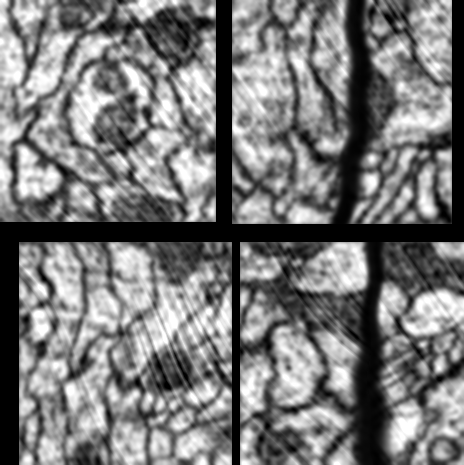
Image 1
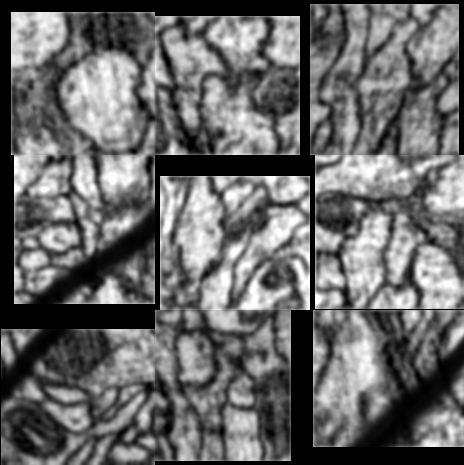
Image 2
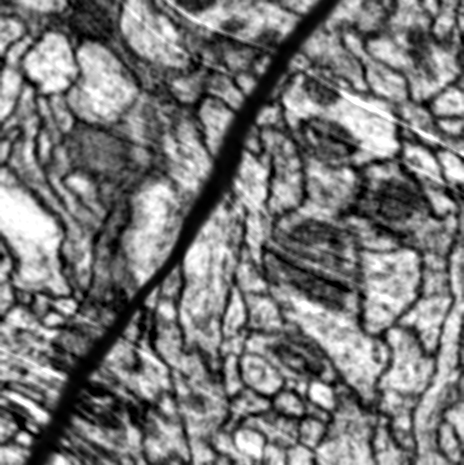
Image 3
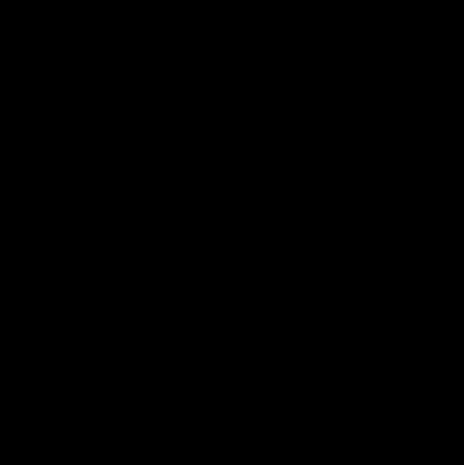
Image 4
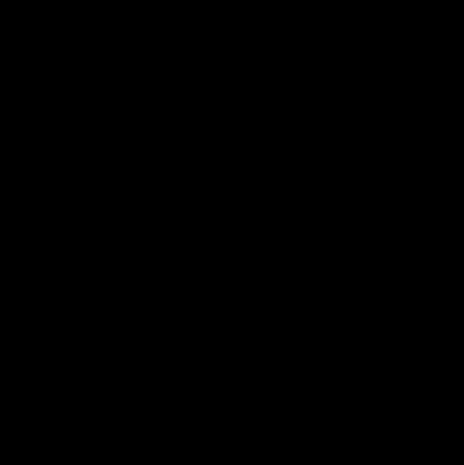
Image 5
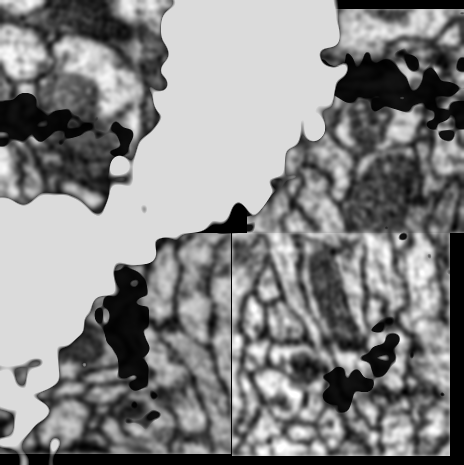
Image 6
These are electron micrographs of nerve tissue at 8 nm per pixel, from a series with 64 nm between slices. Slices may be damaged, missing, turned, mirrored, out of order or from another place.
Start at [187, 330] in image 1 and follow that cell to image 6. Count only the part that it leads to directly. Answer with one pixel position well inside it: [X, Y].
[281, 324]

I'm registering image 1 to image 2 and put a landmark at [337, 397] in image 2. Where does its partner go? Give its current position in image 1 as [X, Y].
[320, 0]

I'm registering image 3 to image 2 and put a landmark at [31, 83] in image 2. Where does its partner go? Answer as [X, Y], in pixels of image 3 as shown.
[148, 70]

